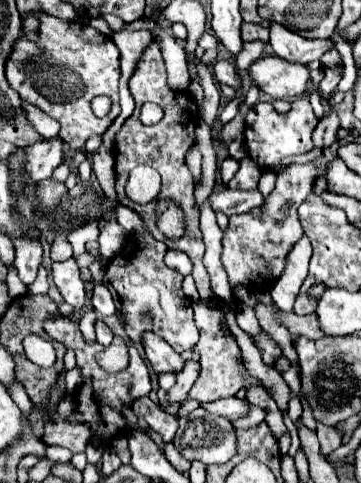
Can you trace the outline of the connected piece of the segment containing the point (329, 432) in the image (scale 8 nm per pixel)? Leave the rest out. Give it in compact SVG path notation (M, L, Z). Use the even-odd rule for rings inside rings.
M318 422L318 426L316 426L316 434L318 434L320 450L322 450L324 456L328 456L330 452L334 452L334 450L342 444L342 438L340 438L340 434L336 432L336 428L326 426L326 424L322 424L322 422Z

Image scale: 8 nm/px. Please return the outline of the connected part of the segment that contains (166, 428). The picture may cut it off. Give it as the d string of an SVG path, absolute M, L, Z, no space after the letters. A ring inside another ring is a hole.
M142 396L142 398L134 400L132 408L134 408L134 414L140 422L150 426L154 432L162 434L164 442L172 442L172 438L176 434L176 428L178 428L178 420L176 420L174 414L168 414L166 410L162 410L148 396Z

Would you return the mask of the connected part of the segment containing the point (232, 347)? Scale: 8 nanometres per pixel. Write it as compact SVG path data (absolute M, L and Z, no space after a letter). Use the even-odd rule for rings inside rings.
M194 302L194 320L196 320L196 326L200 330L200 340L198 344L192 348L194 354L200 356L200 366L202 366L202 372L200 372L200 378L194 382L192 390L188 392L186 400L198 400L198 402L214 402L214 400L220 400L220 398L228 398L228 396L234 396L242 386L244 382L248 384L258 384L256 380L252 380L248 376L248 372L244 370L242 364L238 364L238 358L240 358L240 350L236 346L236 340L230 332L222 332L220 330L220 322L224 320L224 312L220 308L212 310L208 306L204 306L202 302Z

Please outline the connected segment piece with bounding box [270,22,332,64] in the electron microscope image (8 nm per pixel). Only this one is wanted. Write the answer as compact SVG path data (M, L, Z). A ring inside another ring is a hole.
M270 22L270 46L278 58L308 64L312 60L318 60L332 46L332 40L308 40L278 22Z

